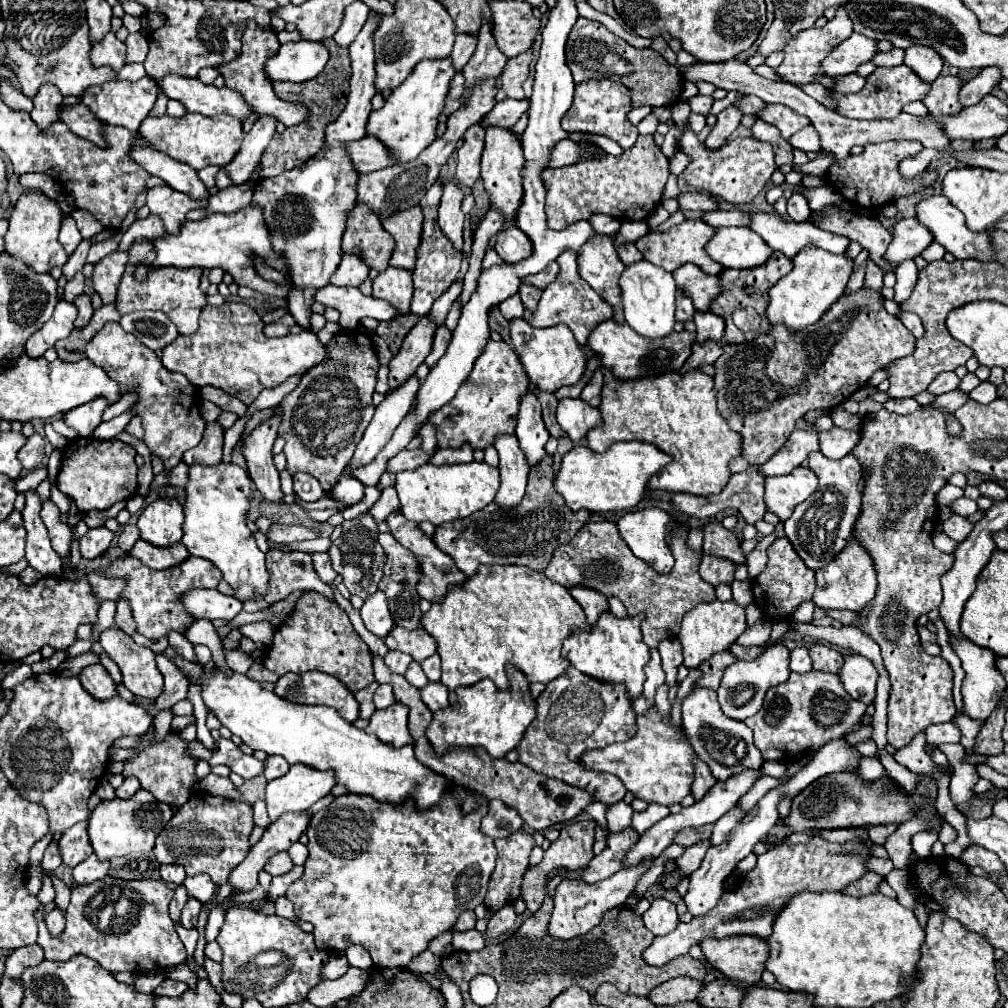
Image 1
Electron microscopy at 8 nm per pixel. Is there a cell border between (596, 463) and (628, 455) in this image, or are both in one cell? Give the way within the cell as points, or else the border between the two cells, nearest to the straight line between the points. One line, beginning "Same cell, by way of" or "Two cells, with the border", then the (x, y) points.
Same cell, by way of (612, 466)

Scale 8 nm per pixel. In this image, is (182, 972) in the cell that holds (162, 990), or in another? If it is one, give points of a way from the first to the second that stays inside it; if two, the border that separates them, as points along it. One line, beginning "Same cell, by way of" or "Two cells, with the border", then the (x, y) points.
Two cells, with the border (165, 979), (182, 981), (185, 982), (189, 987)

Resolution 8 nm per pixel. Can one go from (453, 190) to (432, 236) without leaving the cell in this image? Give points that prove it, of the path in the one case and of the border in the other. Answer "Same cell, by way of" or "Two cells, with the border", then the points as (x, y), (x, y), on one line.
Two cells, with the border (445, 183), (440, 207), (438, 208), (438, 226), (442, 229), (444, 236), (453, 244), (453, 247), (457, 251), (462, 251)

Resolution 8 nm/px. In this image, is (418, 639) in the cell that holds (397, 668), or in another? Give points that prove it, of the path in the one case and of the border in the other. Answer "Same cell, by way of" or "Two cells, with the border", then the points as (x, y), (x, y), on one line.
Two cells, with the border (390, 651), (398, 651), (401, 653), (409, 654), (412, 657), (413, 661)

